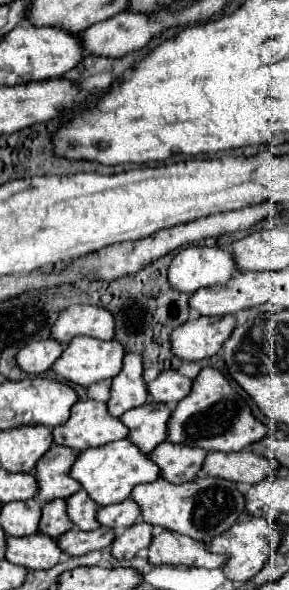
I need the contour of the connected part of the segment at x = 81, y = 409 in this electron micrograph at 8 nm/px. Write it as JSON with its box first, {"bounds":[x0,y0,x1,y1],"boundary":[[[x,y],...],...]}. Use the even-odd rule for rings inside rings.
{"bounds":[52,400,126,452],"boundary":[[[84,400],[76,402],[70,418],[62,426],[52,428],[52,438],[54,444],[82,452],[92,446],[126,438],[126,426],[108,414],[104,402]]]}

